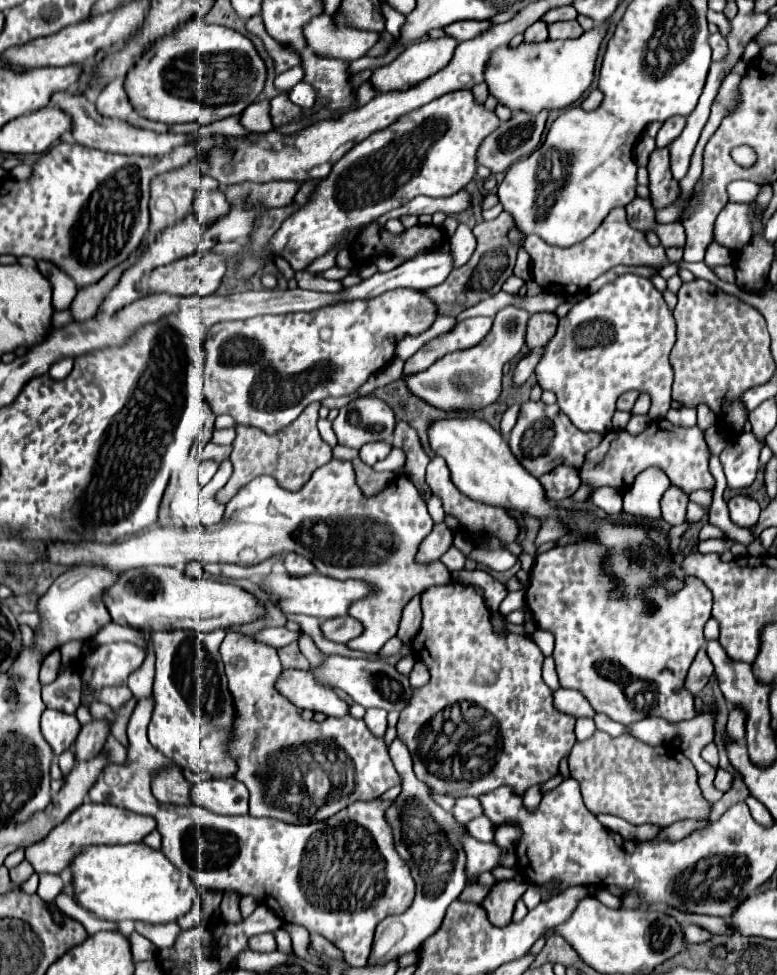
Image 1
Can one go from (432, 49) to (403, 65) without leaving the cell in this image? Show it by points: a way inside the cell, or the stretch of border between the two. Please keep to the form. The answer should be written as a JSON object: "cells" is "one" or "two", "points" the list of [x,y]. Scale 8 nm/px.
{"cells":"one","points":[[418,61]]}

